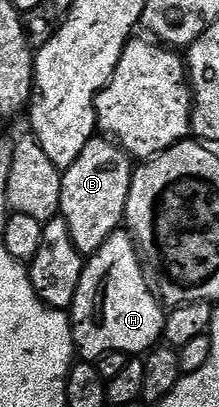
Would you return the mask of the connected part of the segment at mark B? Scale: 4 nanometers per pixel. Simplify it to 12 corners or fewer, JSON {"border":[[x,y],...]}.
{"border":[[95,138],[62,173],[83,258],[123,227],[131,157]]}

